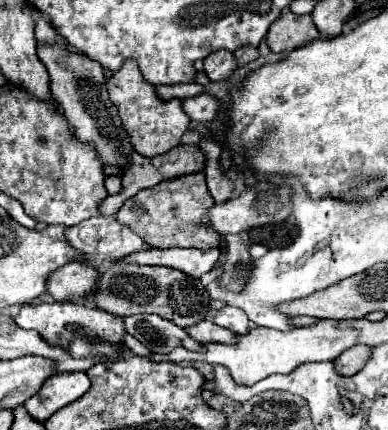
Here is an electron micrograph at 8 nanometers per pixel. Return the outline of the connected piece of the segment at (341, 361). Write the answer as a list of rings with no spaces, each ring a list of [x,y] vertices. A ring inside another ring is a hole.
[[[354,346],[354,348],[348,348],[346,352],[342,352],[334,360],[334,368],[342,376],[354,376],[370,360],[370,354],[372,354],[372,348],[370,346]]]

